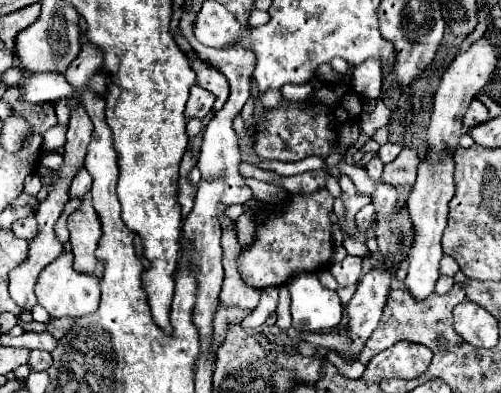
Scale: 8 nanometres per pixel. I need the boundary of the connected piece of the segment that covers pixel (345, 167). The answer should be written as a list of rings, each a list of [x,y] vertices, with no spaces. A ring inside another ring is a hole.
[[[341,159],[341,161],[337,163],[337,167],[339,167],[341,173],[345,173],[347,177],[351,177],[351,181],[355,183],[355,187],[357,187],[361,193],[371,195],[371,193],[375,191],[375,183],[371,181],[371,177],[367,175],[365,169],[361,169],[361,167],[357,167],[357,165],[345,161],[345,159]]]

